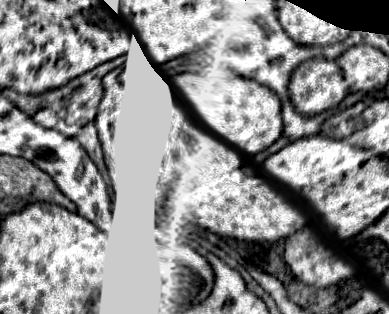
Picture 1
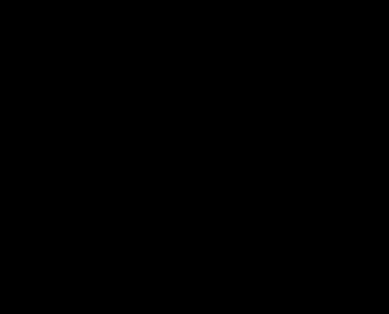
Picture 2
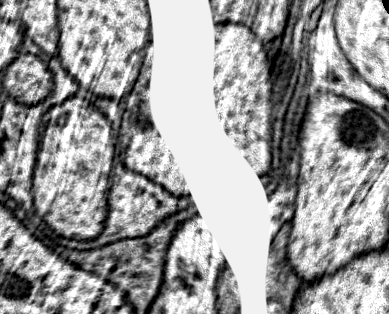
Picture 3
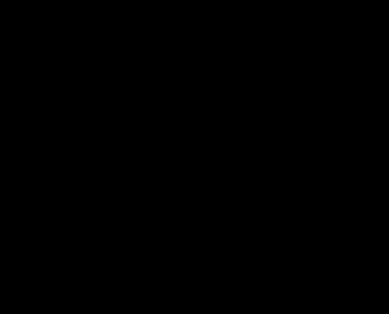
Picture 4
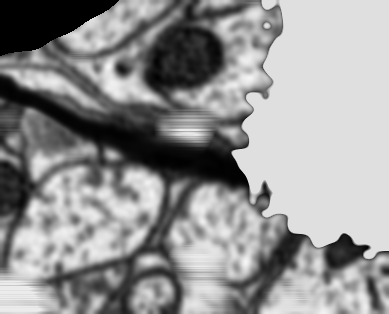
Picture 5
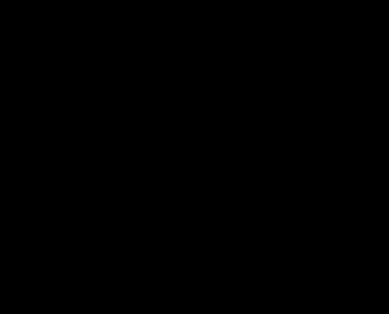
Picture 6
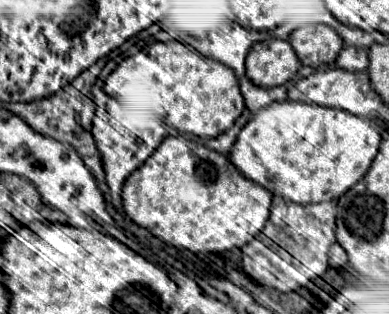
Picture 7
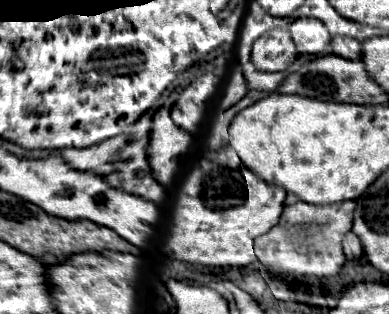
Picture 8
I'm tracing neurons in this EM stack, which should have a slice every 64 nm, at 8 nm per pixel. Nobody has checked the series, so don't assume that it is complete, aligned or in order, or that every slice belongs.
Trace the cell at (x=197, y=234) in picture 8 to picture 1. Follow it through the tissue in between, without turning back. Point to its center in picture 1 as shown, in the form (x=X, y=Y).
(x=234, y=185)

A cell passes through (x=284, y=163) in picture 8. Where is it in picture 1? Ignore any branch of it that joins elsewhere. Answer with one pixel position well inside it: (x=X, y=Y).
(x=332, y=196)

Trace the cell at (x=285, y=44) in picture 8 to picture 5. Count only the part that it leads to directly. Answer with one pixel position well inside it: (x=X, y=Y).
(x=150, y=299)

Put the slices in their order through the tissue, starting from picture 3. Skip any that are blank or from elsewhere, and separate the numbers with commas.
3, 7, 1, 5, 8

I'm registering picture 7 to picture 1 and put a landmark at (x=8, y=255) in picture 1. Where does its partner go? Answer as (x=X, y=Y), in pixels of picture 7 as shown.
(x=3, y=271)

